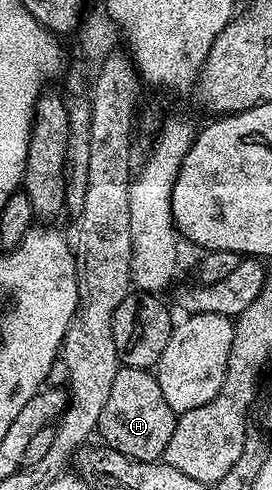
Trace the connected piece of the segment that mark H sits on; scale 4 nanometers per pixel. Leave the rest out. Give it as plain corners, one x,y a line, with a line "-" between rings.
120,368
113,379
109,399
102,408
98,423
98,436
103,436
102,444
106,448
117,451
134,461
159,461
165,447
169,447
169,439
173,439
173,431
177,415
165,403
165,395
161,395
159,378
154,372
146,369

